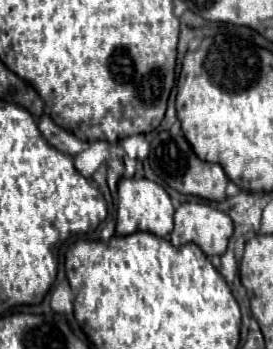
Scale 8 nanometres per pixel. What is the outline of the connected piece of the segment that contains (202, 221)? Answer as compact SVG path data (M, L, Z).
M187 201L175 211L171 243L175 247L195 243L205 255L223 255L233 235L233 221L227 213L201 201Z

